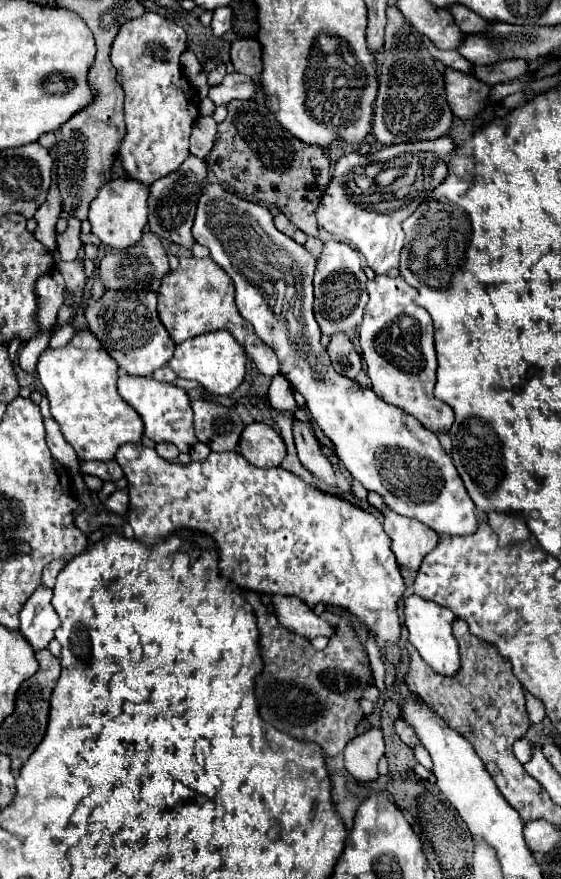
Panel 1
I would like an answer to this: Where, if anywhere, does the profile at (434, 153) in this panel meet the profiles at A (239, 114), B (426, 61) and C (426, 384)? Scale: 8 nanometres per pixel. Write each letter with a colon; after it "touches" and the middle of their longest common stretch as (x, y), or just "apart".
A: touches (318, 200)
B: touches (413, 141)
C: touches (388, 275)

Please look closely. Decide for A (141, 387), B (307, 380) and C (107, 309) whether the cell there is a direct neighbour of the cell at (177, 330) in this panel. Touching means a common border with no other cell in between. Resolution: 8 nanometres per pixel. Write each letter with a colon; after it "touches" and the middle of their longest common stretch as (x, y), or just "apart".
A: apart
B: touches (242, 315)
C: touches (161, 320)

